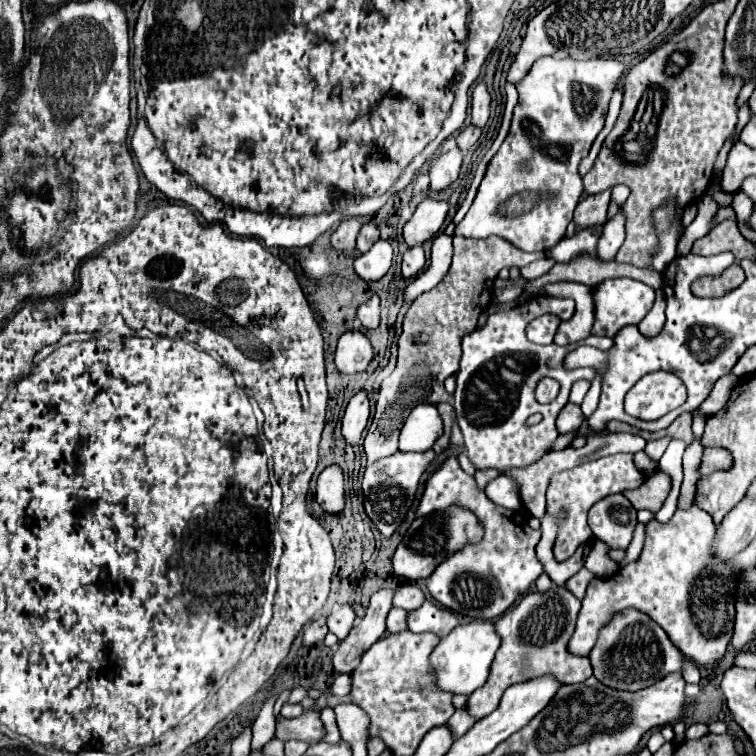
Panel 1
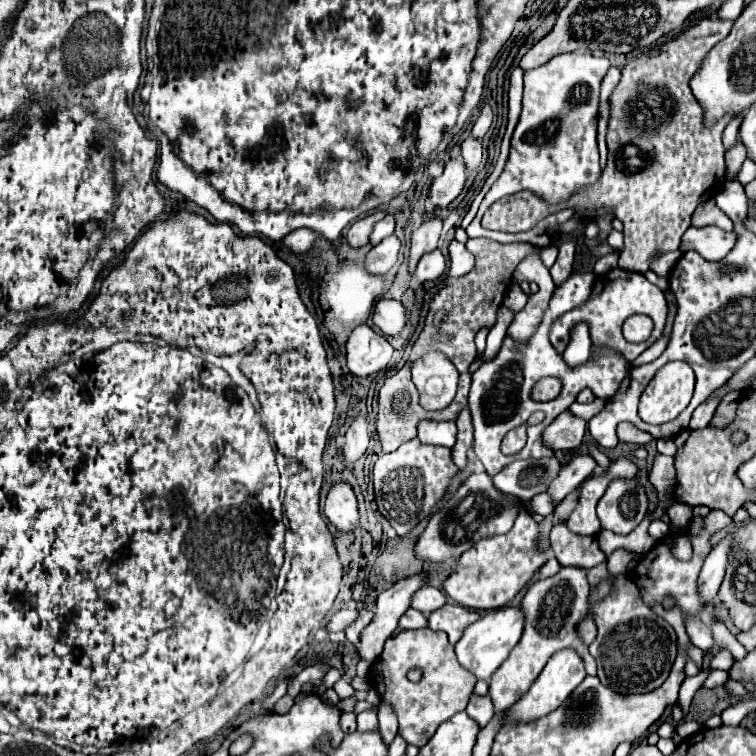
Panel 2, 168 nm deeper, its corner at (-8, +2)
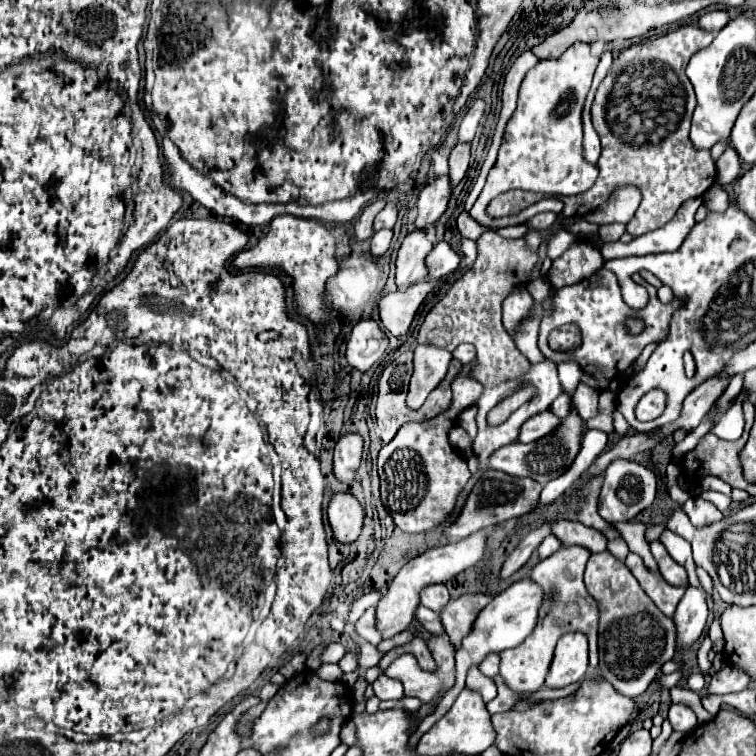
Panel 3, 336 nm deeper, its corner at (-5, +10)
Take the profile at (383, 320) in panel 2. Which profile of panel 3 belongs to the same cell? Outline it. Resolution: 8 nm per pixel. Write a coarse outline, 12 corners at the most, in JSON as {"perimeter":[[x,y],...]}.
{"perimeter":[[431,279],[379,301],[383,327],[405,335],[433,289]]}

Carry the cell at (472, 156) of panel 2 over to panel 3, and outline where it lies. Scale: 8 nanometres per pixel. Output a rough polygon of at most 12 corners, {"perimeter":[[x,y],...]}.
{"perimeter":[[457,143],[449,157],[449,177],[459,183],[469,169],[471,143]]}

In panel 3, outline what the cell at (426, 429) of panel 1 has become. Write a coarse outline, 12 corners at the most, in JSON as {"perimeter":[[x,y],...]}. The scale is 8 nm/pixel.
{"perimeter":[[459,425],[451,427],[449,441],[457,449],[471,447],[467,437]]}

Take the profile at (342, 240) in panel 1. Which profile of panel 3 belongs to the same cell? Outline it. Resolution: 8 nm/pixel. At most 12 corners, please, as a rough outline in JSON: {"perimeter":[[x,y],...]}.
{"perimeter":[[379,199],[363,209],[355,221],[355,237],[371,239],[373,219],[385,201]]}

